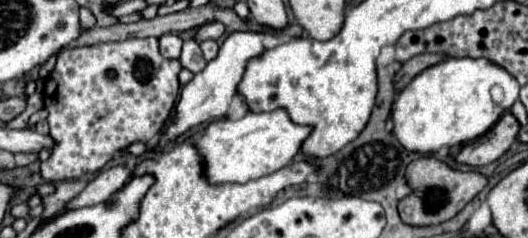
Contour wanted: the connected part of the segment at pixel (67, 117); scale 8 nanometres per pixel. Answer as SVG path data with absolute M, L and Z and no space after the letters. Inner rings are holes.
M155 37L147 39L125 39L125 41L109 41L101 45L85 45L63 49L57 57L55 69L45 79L43 99L45 109L49 111L49 127L53 137L53 153L47 161L41 163L41 175L45 181L65 181L79 179L85 173L95 173L107 165L107 161L121 149L129 147L135 141L147 143L155 137L165 121L169 119L177 93L179 93L179 75L181 63L177 59L167 59L159 53L159 41ZM113 69L115 77L109 79L107 71Z

